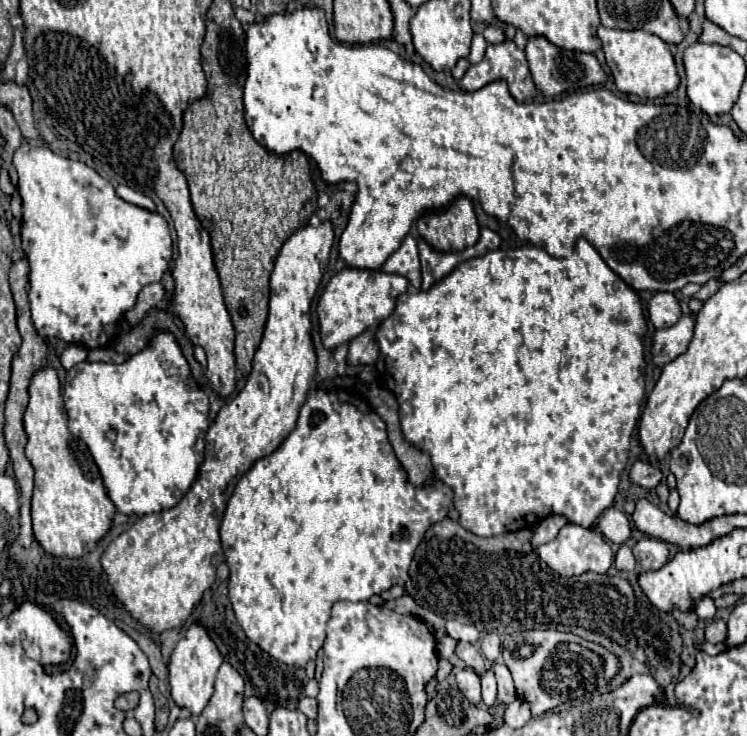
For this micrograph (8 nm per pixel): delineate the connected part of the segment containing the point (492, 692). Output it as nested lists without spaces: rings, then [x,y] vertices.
[[[487,669],[481,675],[481,687],[483,687],[483,701],[487,705],[495,705],[497,701],[497,685],[495,685],[495,675],[491,669]]]

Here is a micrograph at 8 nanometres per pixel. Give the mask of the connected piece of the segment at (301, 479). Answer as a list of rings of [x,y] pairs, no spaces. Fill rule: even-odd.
[[[311,389],[307,403],[301,409],[297,427],[279,445],[279,449],[275,449],[275,453],[251,465],[251,469],[237,483],[225,509],[225,517],[221,523],[221,543],[225,549],[229,571],[233,571],[233,579],[229,575],[229,599],[239,625],[245,629],[245,635],[253,643],[257,643],[263,651],[267,651],[277,661],[293,667],[305,667],[309,659],[315,659],[317,651],[325,641],[325,627],[331,615],[331,605],[335,601],[367,601],[371,595],[379,595],[381,591],[387,591],[393,585],[405,585],[407,569],[413,561],[419,541],[423,541],[423,533],[427,533],[431,525],[443,521],[451,509],[453,509],[453,491],[443,481],[433,477],[433,483],[423,487],[415,487],[409,483],[407,471],[401,467],[387,439],[385,421],[371,409],[371,405],[367,405],[363,395],[345,391],[345,389],[333,389],[333,391]]]

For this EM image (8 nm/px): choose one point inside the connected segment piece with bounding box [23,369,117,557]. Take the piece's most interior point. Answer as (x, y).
(71, 511)

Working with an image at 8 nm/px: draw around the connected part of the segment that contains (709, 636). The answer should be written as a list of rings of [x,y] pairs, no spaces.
[[[711,621],[711,625],[707,625],[705,629],[705,639],[711,641],[711,643],[723,643],[727,637],[727,627],[725,627],[725,621]]]

